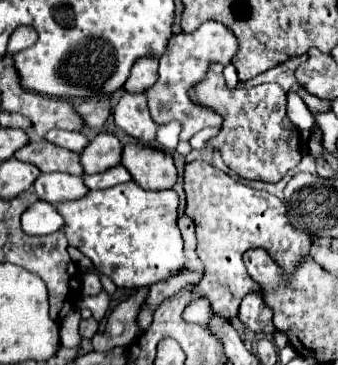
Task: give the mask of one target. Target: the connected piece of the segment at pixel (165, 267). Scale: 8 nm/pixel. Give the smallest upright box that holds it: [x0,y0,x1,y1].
[55,181,185,289]

